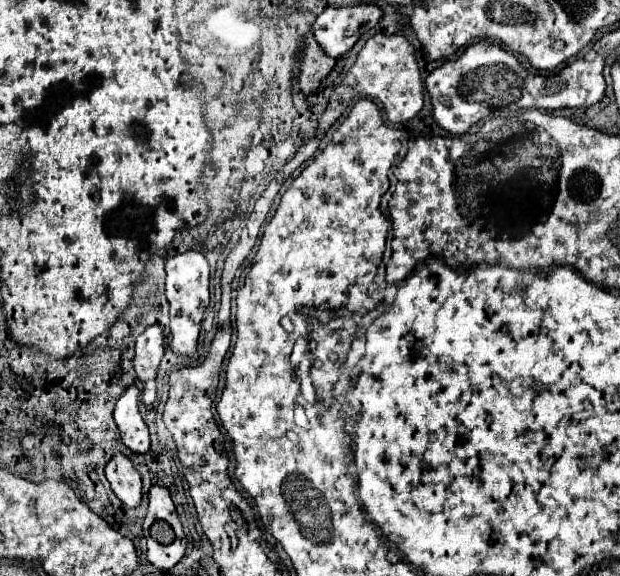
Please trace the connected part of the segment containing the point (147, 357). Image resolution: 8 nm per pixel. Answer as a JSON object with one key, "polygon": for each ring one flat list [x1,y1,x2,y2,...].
{"polygon":[[158,325,148,327,136,341,134,367,138,379,144,383,142,403,152,405,156,399,156,371,164,355,164,335]]}

